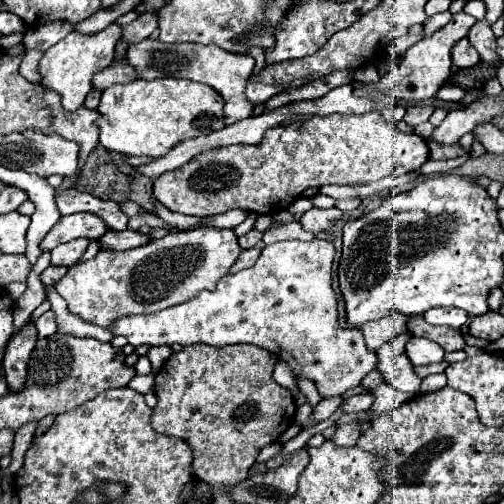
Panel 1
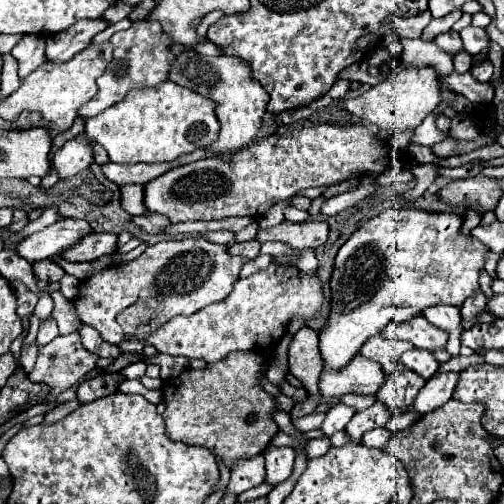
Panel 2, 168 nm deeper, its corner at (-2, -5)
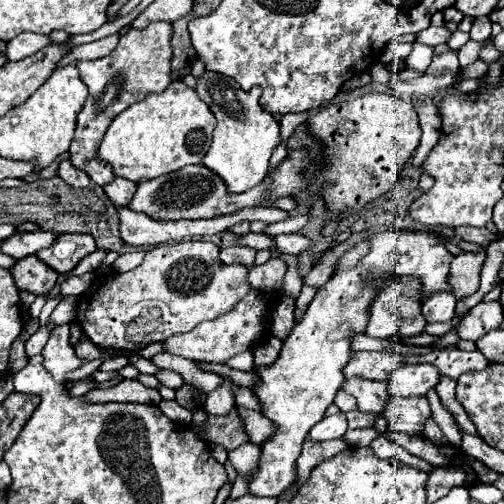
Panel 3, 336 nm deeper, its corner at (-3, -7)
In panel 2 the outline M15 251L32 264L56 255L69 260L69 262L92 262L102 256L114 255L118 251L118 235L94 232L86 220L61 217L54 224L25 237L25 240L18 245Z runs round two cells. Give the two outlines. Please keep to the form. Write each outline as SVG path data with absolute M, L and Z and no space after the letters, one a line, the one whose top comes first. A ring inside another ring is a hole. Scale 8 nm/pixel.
M63 218L39 232L34 232L18 245L19 256L30 263L61 254L92 232L90 223L77 218Z
M92 231L78 244L63 250L59 257L69 262L92 262L118 251L118 235Z

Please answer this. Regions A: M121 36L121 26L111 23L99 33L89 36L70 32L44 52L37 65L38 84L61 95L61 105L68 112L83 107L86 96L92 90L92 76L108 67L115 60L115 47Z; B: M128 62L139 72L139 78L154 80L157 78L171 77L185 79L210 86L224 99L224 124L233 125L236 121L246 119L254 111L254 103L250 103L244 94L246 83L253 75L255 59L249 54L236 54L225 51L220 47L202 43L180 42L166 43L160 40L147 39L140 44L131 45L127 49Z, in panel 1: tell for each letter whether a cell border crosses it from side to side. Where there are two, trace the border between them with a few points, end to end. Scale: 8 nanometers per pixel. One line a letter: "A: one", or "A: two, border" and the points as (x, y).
A: one
B: one

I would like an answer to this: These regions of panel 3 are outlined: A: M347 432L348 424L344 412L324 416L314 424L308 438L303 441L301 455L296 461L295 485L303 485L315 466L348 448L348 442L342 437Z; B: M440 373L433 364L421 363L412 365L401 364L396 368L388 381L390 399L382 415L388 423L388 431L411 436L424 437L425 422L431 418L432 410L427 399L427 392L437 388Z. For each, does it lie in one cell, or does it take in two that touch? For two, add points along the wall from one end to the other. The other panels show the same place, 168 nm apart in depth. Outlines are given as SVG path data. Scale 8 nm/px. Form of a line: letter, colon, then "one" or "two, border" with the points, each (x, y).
A: two, border (342, 437), (325, 441), (315, 441), (308, 438)
B: two, border (390, 397), (408, 396), (425, 397)

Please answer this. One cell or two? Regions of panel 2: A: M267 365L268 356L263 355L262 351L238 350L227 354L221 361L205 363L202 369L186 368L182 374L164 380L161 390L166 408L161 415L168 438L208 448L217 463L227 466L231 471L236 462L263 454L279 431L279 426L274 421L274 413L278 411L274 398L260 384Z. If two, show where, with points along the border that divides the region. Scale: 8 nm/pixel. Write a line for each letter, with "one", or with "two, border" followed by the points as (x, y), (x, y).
A: one

